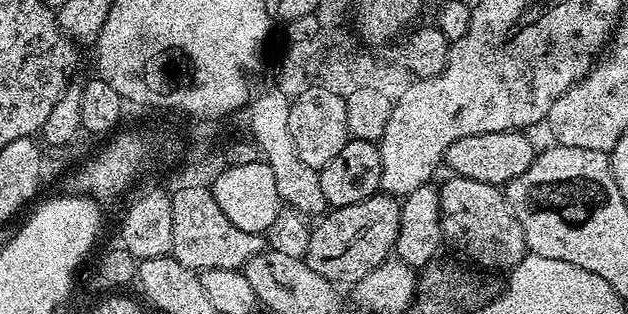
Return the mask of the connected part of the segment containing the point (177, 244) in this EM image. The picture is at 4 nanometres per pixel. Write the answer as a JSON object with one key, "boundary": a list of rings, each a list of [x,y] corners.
{"boundary":[[[199,185],[181,189],[171,194],[174,209],[174,241],[172,242],[172,258],[186,265],[194,272],[210,269],[241,270],[258,252],[265,250],[265,236],[246,233],[218,209],[218,201],[214,201],[211,190]]]}

